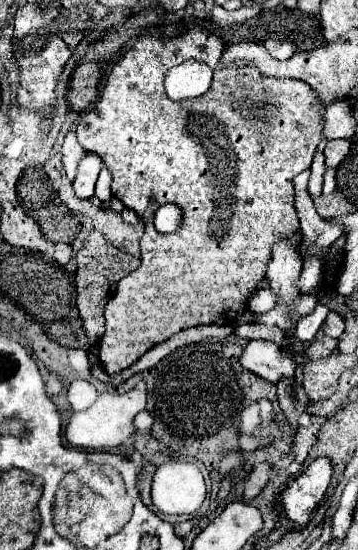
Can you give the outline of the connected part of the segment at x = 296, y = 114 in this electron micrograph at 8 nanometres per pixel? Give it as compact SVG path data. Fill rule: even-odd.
M192 29L180 37L174 39L156 39L156 37L140 37L136 41L136 45L112 67L110 75L104 81L100 99L92 105L92 109L82 117L82 121L76 127L78 133L78 141L80 145L88 151L88 153L98 153L106 165L112 171L112 195L116 199L120 199L128 209L136 211L144 225L144 237L140 241L140 267L132 273L128 273L116 289L116 295L110 299L110 303L104 309L104 319L106 319L106 331L100 337L100 361L106 369L108 375L116 375L120 371L124 371L126 367L130 367L132 363L136 363L150 347L170 339L172 335L176 335L182 329L188 327L196 327L196 325L234 325L236 317L240 313L244 313L244 309L248 309L248 299L258 291L260 281L266 277L266 269L268 269L268 261L272 257L272 245L282 241L284 237L294 237L298 241L302 241L302 231L300 231L300 223L298 217L294 213L294 199L290 197L292 189L290 189L290 181L292 177L296 177L300 171L308 169L312 165L312 155L322 139L322 127L324 127L324 107L318 105L318 95L316 91L306 83L306 81L298 81L298 79L274 79L274 77L266 77L262 73L258 73L258 69L246 69L246 67L230 67L230 73L214 73L212 77L212 87L210 91L206 91L204 95L196 97L196 99L186 99L186 101L172 101L168 99L166 91L164 91L164 77L168 73L170 67L186 63L186 61L200 61L210 65L214 71L218 71L218 61L222 57L222 49L226 45L212 33L204 31L204 29ZM164 203L176 203L182 207L184 211L184 223L182 227L172 233L172 235L162 235L154 229L154 213L160 205Z

